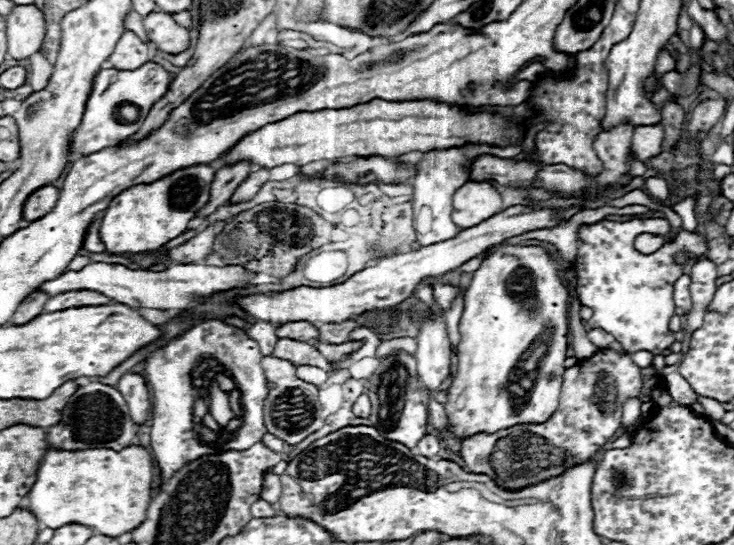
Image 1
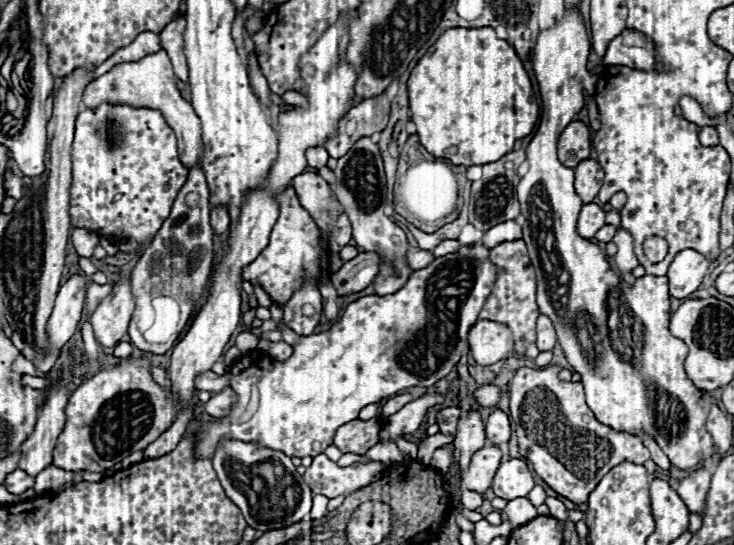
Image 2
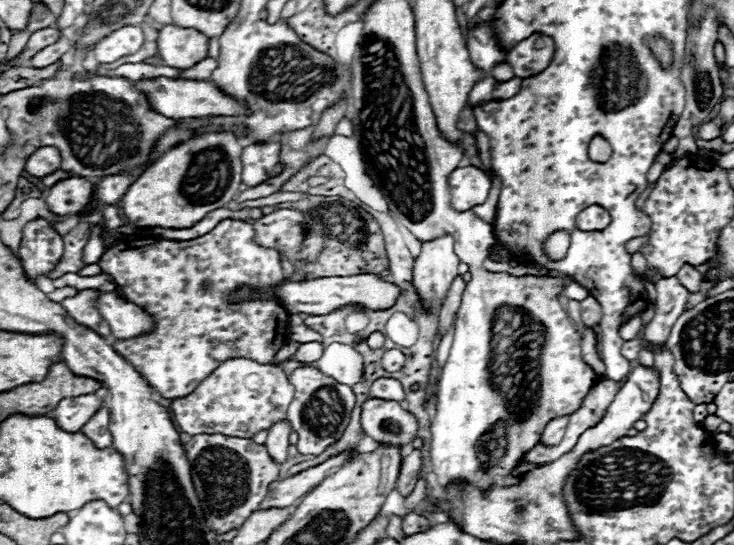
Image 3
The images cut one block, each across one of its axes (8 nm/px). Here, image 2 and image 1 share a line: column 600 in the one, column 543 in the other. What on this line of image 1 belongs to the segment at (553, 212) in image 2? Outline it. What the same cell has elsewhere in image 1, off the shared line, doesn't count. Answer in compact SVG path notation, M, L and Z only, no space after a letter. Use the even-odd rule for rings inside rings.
M502 246L494 250L474 272L470 288L464 294L464 314L460 320L458 368L446 388L446 418L452 438L468 438L472 434L512 428L516 424L546 422L558 408L562 388L564 360L568 348L566 318L568 288L558 276L558 264L540 246Z

